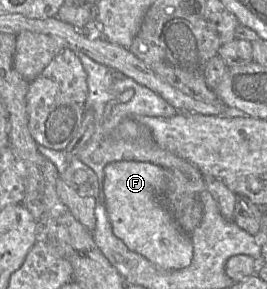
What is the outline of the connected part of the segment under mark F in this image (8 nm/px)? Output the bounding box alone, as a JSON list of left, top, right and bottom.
[104,161,193,270]

